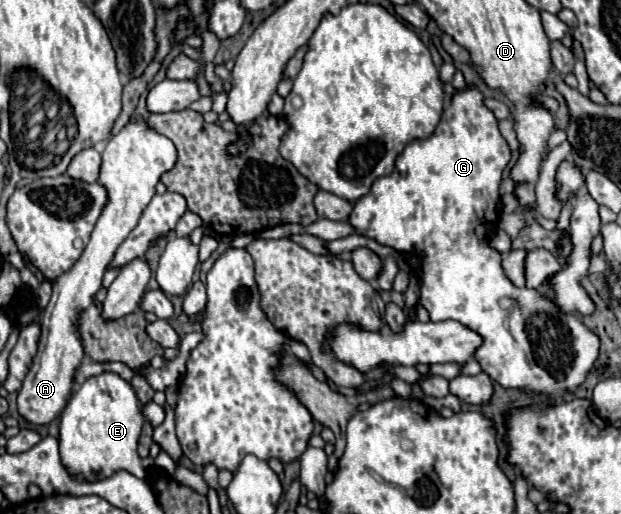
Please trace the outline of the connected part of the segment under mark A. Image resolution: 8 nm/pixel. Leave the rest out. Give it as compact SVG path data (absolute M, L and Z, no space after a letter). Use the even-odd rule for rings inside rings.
M146 120L128 122L114 138L108 140L102 152L102 168L98 178L98 182L108 192L108 202L94 226L94 232L82 256L68 272L52 282L54 292L42 312L42 336L38 342L38 352L18 394L18 412L28 422L48 424L66 406L66 398L72 390L72 376L84 358L84 348L76 330L76 318L84 308L90 306L94 294L102 288L102 276L116 248L134 230L144 208L156 194L156 184L160 182L162 174L172 170L176 160L178 150L174 142L168 136L150 128Z

